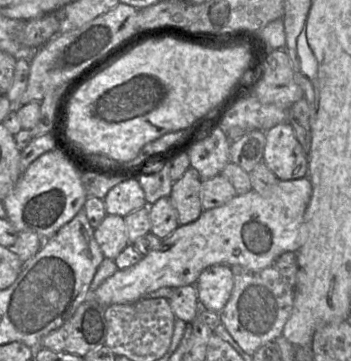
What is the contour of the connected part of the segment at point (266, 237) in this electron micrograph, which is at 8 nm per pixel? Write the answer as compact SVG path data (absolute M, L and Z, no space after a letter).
M302 177L293 180L278 180L274 186L272 186L268 191L265 192L265 194L259 194L253 190L246 194L237 194L234 198L232 198L229 202L222 206L209 210L204 210L196 221L186 225L179 225L169 237L162 240L162 246L159 249L153 250L147 255L143 256L143 258L137 264L129 268L116 271L111 277L107 278L96 290L91 291L90 289L90 292L88 293L88 300L94 300L102 306L132 304L141 300L142 298L145 298L147 294L156 291L162 287L177 288L180 286L195 285L200 274L206 268L212 265L239 265L255 271L265 269L270 266L274 262L274 260L282 253L287 251L298 251L302 243L302 221L306 207L311 197L311 192L312 187L310 180L307 177Z

